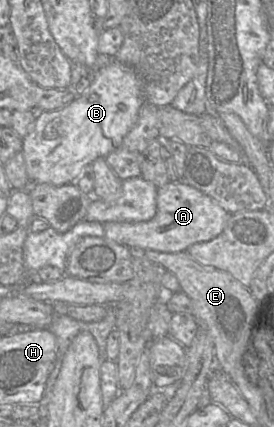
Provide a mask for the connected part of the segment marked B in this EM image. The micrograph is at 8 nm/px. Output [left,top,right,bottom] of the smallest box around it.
[22,58,145,186]

